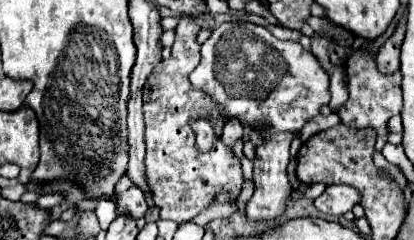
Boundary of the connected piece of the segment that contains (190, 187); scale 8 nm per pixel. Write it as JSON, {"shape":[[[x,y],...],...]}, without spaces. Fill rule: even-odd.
{"shape":[[[190,17],[180,19],[170,59],[156,65],[142,89],[146,123],[146,175],[152,187],[154,203],[160,207],[160,217],[176,223],[186,223],[204,209],[212,207],[220,193],[226,193],[228,199],[236,199],[244,183],[240,159],[232,153],[232,149],[218,141],[210,153],[198,153],[194,133],[188,127],[188,119],[212,115],[216,133],[222,133],[222,121],[216,113],[216,105],[206,93],[196,91],[188,81],[190,71],[200,63],[200,45],[196,43],[198,31],[200,27]]]}

